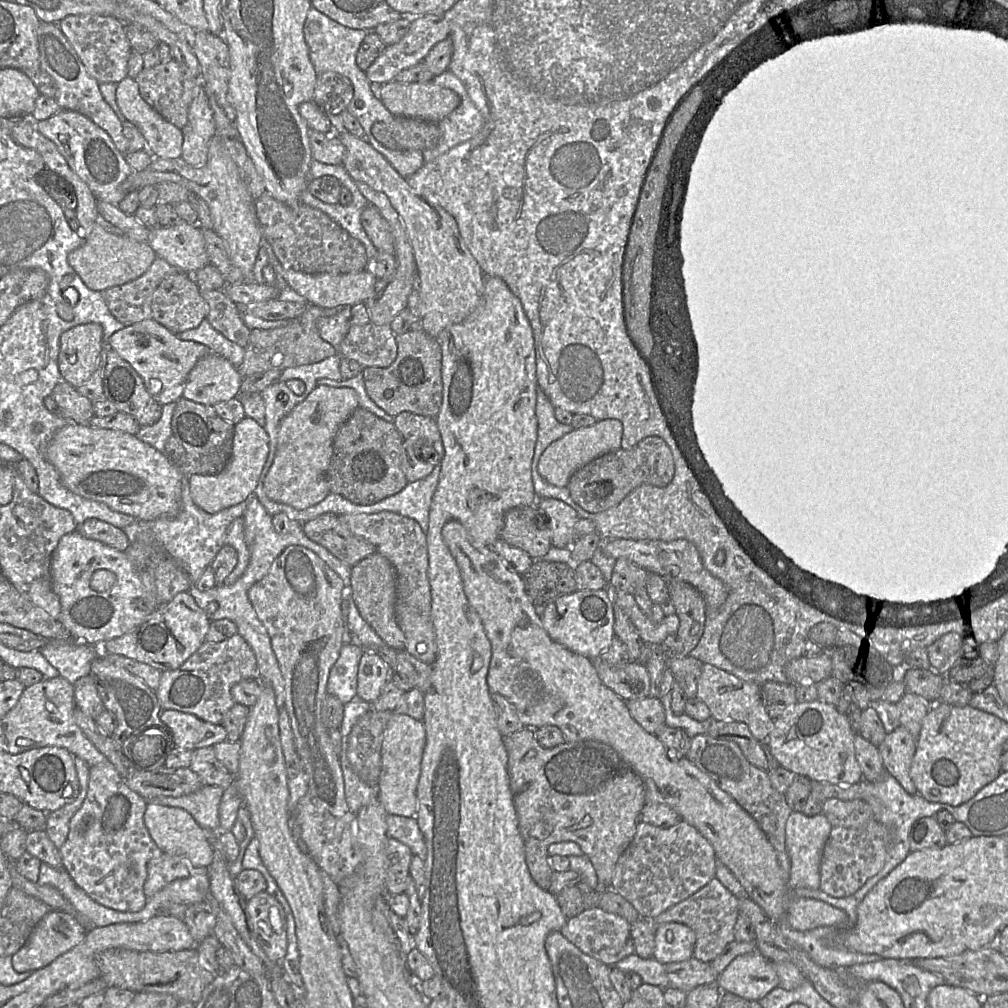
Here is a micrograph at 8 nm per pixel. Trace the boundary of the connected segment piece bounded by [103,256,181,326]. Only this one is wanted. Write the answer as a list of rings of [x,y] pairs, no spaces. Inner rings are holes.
[[[157,256],[140,277],[103,291],[109,311],[124,326],[152,318],[154,292],[166,277],[178,271]]]

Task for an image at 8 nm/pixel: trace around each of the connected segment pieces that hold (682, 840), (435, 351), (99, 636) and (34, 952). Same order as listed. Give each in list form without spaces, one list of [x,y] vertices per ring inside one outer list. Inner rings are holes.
[[[681,819],[668,828],[640,821],[633,840],[615,865],[611,888],[630,902],[640,917],[652,919],[689,898],[715,877],[716,855],[714,849],[696,828]]]
[[[411,329],[397,334],[395,339],[397,357],[390,366],[366,367],[362,370],[368,395],[392,417],[411,412],[436,419],[443,401],[442,351],[437,338],[422,329]]]
[[[77,530],[60,539],[52,553],[50,572],[53,590],[61,604],[58,619],[74,640],[89,645],[101,645],[130,632],[159,608],[155,592],[144,585],[125,551],[85,538]],[[100,569],[116,575],[115,584],[102,592],[91,587],[92,575]]]
[[[50,910],[35,926],[25,945],[12,955],[13,968],[18,972],[34,972],[44,968],[80,944],[86,932],[85,927],[74,916],[59,910]]]

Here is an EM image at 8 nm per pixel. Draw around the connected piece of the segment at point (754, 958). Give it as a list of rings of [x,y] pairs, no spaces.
[[[756,948],[750,953],[736,957],[719,975],[716,985],[721,992],[729,992],[748,1000],[759,1001],[779,985],[779,978],[774,962],[762,956]]]

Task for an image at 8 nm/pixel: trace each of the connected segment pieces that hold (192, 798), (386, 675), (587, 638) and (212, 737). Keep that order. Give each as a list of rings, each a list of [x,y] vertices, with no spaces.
[[[203,786],[193,793],[179,797],[161,796],[146,800],[148,803],[182,808],[201,828],[217,832],[220,826],[219,808],[224,791],[221,786]]]
[[[364,651],[357,675],[357,697],[373,704],[390,680],[390,668],[376,653]]]
[[[576,590],[560,596],[544,608],[542,624],[549,637],[590,660],[595,660],[611,645],[614,632],[614,592],[601,590]]]
[[[165,709],[161,711],[160,719],[172,736],[172,744],[180,749],[212,747],[227,740],[227,731],[222,724],[206,722],[190,713]]]

